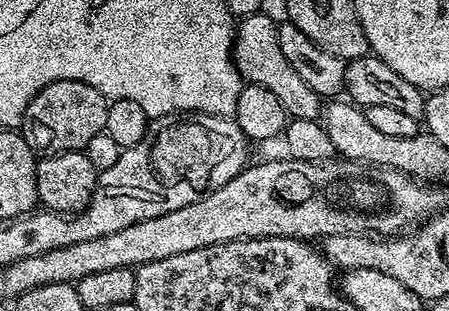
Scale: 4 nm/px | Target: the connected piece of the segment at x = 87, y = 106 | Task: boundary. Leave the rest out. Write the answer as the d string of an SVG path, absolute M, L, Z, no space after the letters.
M84 81L49 83L49 87L37 91L37 95L33 95L33 99L25 111L21 126L25 143L29 143L29 147L36 155L77 153L86 150L89 139L93 139L93 135L105 130L105 115L107 114L108 104L107 98L101 95L101 91L93 91L93 87L89 87L89 83Z

